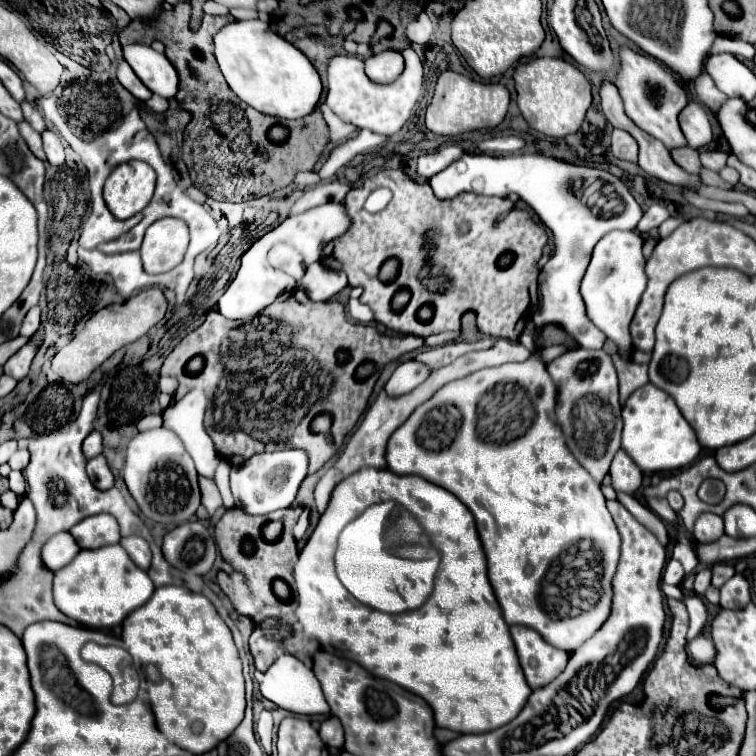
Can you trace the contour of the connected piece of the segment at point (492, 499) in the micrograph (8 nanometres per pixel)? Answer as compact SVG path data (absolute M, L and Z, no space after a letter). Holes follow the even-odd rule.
M535 342L535 350L531 352L531 356L525 360L525 362L517 362L517 364L503 364L503 366L495 366L495 368L483 368L483 370L477 370L465 378L459 378L459 380L453 380L453 382L447 382L443 388L437 390L435 396L431 396L427 402L423 402L409 418L403 426L399 426L389 442L387 442L387 454L385 454L385 460L387 460L387 468L395 474L417 474L417 476L423 476L425 480L449 490L451 494L455 494L469 510L471 514L475 516L475 524L477 524L477 532L479 532L479 538L481 538L481 544L483 544L483 550L485 550L485 556L487 556L487 566L489 566L489 582L495 590L495 596L501 604L501 610L503 610L503 618L505 622L511 626L511 624L523 624L523 626L529 626L533 630L537 630L549 644L561 648L561 650L567 650L567 652L573 652L577 650L587 638L591 638L599 628L601 624L607 620L609 612L611 612L611 578L615 574L615 568L617 568L617 562L619 562L619 532L617 532L617 526L605 506L605 496L599 488L599 484L591 478L591 474L573 458L573 454L567 450L567 444L565 444L565 438L563 438L563 432L561 432L561 426L555 418L555 384L547 372L547 366L545 362L541 360L541 348L537 346ZM583 538L589 538L591 542L595 542L597 550L601 552L601 562L603 562L603 578L601 578L601 586L603 586L603 594L599 598L599 602L589 610L589 612L581 612L579 616L573 616L573 618L563 618L563 620L555 620L551 618L551 614L547 614L543 610L543 606L539 606L539 582L543 580L543 574L549 566L549 562L555 560L555 556L559 556L563 550L567 550L567 546L573 546L575 542L583 540Z

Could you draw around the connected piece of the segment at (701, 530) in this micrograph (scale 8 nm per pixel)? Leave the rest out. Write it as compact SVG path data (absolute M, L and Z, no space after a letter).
M705 512L697 518L693 536L697 542L715 542L725 534L723 530L723 518L711 512Z

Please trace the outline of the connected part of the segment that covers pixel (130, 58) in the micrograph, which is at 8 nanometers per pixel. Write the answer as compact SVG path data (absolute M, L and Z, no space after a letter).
M125 44L123 58L153 94L163 98L173 98L177 94L179 78L165 54L147 44Z

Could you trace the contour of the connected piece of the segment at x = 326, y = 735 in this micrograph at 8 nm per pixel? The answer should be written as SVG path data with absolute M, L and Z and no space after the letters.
M331 716L329 720L325 720L319 728L319 736L323 738L323 742L331 748L337 748L337 750L343 750L343 744L345 744L345 738L343 738L343 726L339 722L339 718Z

